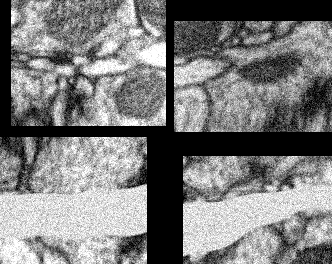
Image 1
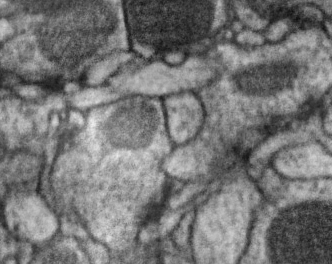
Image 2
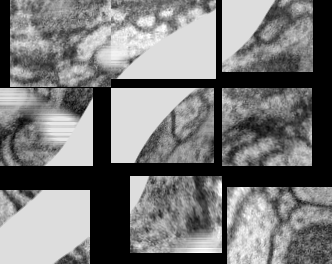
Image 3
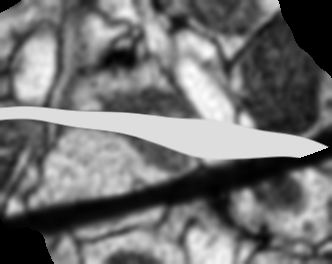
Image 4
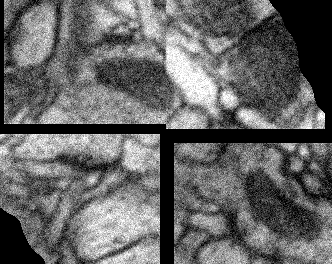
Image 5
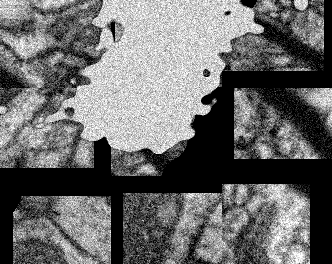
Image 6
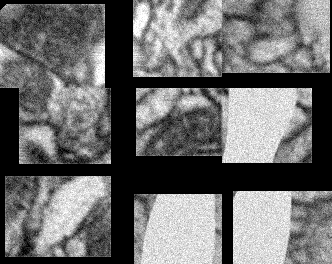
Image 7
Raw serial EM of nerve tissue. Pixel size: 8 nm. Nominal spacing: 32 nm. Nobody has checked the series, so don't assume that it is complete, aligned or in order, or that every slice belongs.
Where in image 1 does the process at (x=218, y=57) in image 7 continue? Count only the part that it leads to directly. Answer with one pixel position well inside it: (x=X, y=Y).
(x=292, y=225)

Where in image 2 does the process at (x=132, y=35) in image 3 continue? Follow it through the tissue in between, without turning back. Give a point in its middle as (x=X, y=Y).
(x=156, y=79)

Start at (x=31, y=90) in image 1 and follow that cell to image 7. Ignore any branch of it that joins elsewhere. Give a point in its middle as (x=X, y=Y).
(x=156, y=106)

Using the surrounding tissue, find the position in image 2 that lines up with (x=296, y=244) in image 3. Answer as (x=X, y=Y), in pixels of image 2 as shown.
(x=280, y=221)

